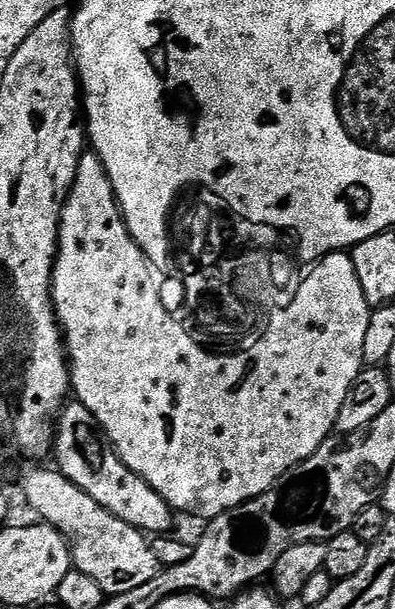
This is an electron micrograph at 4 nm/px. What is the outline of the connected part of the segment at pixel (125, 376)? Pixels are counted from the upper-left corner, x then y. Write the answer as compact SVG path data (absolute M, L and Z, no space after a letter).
M94 151L84 152L79 161L79 170L75 182L61 215L59 224L59 252L55 254L55 270L51 276L51 301L55 305L55 315L59 318L65 338L65 348L69 358L71 370L71 388L78 404L84 405L94 417L99 420L99 428L107 434L107 440L115 448L115 452L130 469L165 503L169 503L172 510L192 513L195 517L210 519L229 511L233 507L252 501L257 495L269 491L286 475L294 465L301 464L309 455L313 455L321 447L321 443L332 436L337 423L337 411L341 411L341 403L345 403L345 395L349 395L349 387L353 387L353 379L357 379L359 372L365 368L363 352L365 351L365 331L369 331L369 319L372 306L367 304L365 291L361 291L360 280L357 279L356 267L348 252L328 253L319 261L317 269L307 281L304 293L293 299L283 317L275 317L275 325L271 325L271 333L246 353L243 357L207 357L187 341L187 333L159 309L159 297L155 297L155 288L149 287L147 265L143 265L143 257L139 257L139 249L135 249L133 239L129 233L123 233L121 210L115 198L115 192L109 181L109 175L101 163L101 159Z

